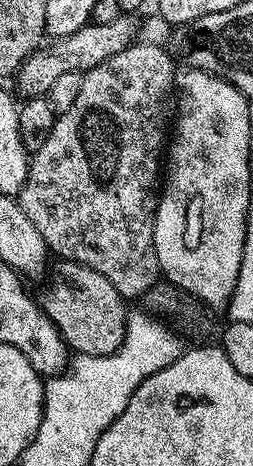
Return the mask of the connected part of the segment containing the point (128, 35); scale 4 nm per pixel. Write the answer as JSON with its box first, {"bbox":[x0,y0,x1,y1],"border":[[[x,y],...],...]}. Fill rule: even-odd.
{"bbox":[16,16,140,98],"border":[[[119,16],[109,24],[90,22],[84,28],[72,32],[63,38],[47,41],[34,54],[24,60],[16,75],[18,86],[23,90],[26,98],[40,98],[49,95],[52,84],[60,80],[67,72],[85,72],[96,68],[96,64],[104,64],[116,52],[124,52],[124,48],[134,45],[138,37],[140,22],[134,16]],[[136,18],[136,19],[134,19]]]}

